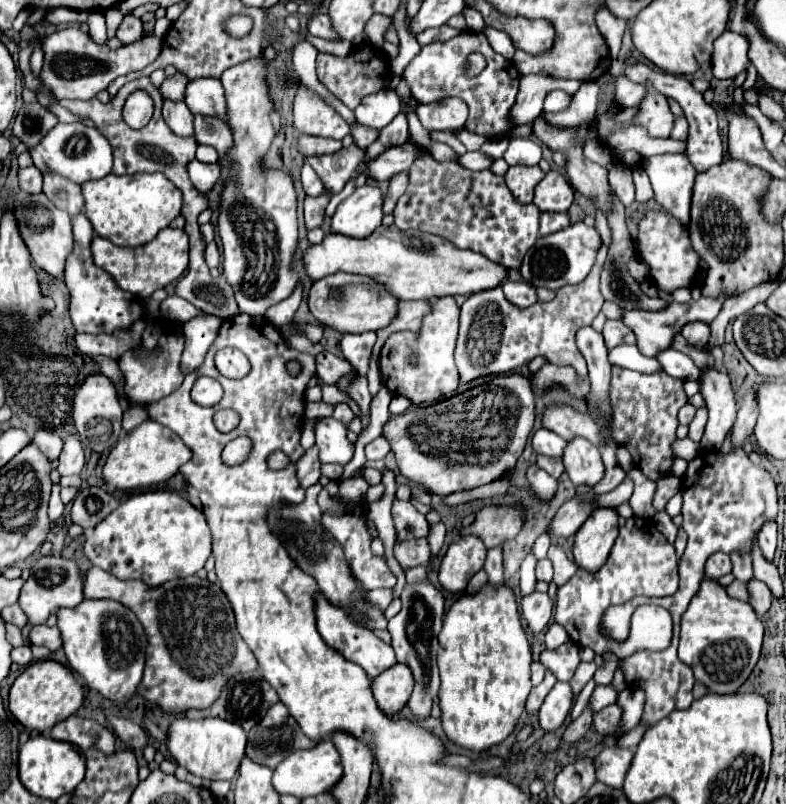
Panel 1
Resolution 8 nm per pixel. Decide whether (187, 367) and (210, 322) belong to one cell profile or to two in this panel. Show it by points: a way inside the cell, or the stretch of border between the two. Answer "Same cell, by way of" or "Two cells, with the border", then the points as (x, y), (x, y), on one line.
Same cell, by way of (196, 334)

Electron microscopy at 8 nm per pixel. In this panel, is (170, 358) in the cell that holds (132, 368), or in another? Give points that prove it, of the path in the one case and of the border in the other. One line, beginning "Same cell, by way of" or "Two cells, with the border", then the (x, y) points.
Same cell, by way of (151, 365)

